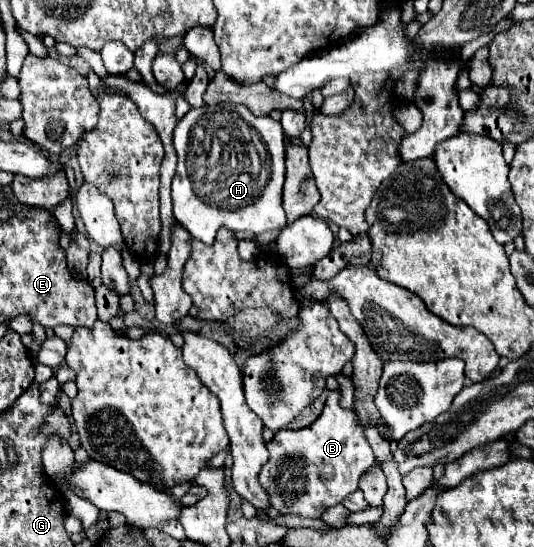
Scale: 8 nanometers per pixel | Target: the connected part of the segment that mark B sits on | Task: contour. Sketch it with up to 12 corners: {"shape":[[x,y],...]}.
{"shape":[[337,391],[313,425],[281,429],[261,485],[319,519],[357,489],[373,451]]}

